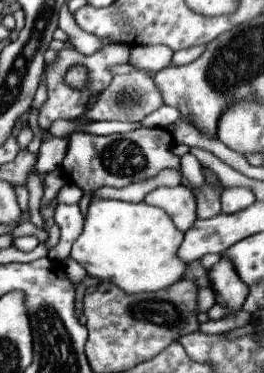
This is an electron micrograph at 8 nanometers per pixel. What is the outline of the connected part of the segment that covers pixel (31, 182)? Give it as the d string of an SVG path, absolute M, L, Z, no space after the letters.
M32 171L26 179L26 187L30 191L30 215L32 215L32 223L42 227L42 215L40 215L40 197L42 197L42 179L36 171Z

